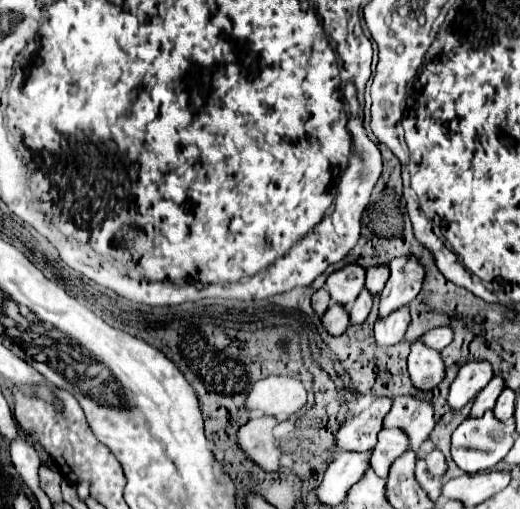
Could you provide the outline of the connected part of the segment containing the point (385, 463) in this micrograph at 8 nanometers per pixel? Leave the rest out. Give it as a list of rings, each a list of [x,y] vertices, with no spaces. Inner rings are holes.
[[[383,429],[379,433],[379,441],[373,447],[373,455],[371,455],[371,469],[387,479],[387,473],[391,469],[391,461],[395,461],[395,457],[401,457],[401,453],[405,453],[409,449],[407,443],[407,433],[403,433],[401,429]]]

